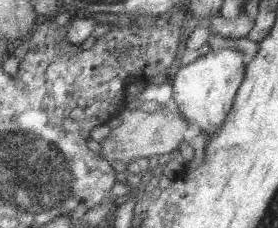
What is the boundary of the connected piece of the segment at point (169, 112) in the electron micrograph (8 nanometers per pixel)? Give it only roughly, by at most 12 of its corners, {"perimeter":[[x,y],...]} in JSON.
{"perimeter":[[173,103],[126,107],[100,155],[128,165],[179,150],[192,123]]}

